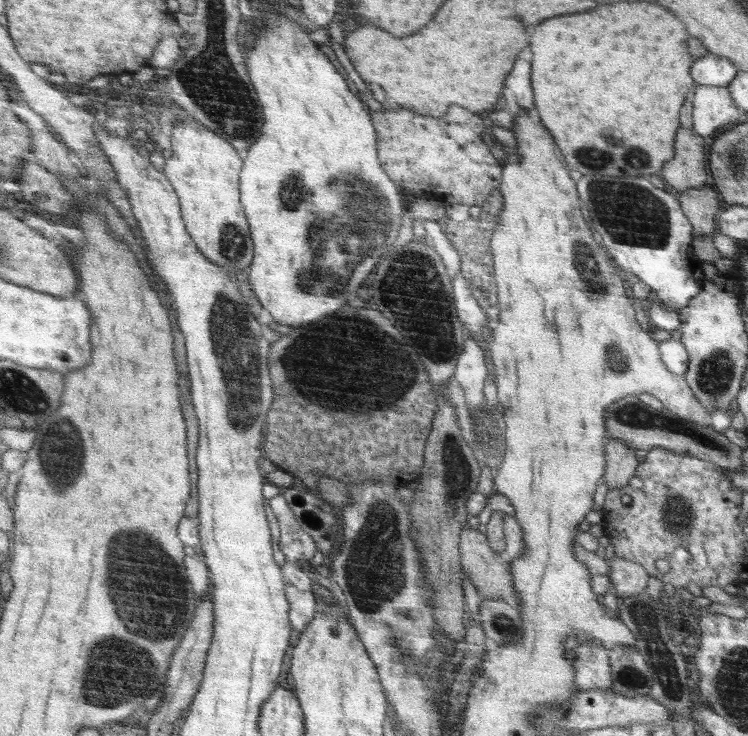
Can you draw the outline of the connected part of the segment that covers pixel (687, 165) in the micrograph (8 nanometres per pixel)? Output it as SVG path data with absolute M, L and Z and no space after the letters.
M692 130L678 132L677 154L661 168L666 185L678 193L706 186L704 138Z

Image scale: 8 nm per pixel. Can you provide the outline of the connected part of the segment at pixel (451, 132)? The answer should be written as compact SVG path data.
M450 106L441 117L422 116L406 109L388 109L372 112L377 127L379 160L385 172L399 184L408 199L426 199L437 201L443 207L454 204L482 206L493 192L501 192L502 175L507 164L502 164L494 156L491 148L492 138L486 126L485 112L470 112L462 106Z

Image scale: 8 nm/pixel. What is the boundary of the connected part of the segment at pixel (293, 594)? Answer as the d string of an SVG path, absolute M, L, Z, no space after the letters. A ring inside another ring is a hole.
M287 582L285 591L289 603L292 605L290 607L290 620L298 635L305 632L307 626L313 621L316 611L316 599L314 599L311 590L300 590L290 582Z

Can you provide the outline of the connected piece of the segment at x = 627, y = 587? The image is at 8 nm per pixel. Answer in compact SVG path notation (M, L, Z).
M615 556L608 565L611 588L619 599L640 594L646 589L650 575L637 562Z

